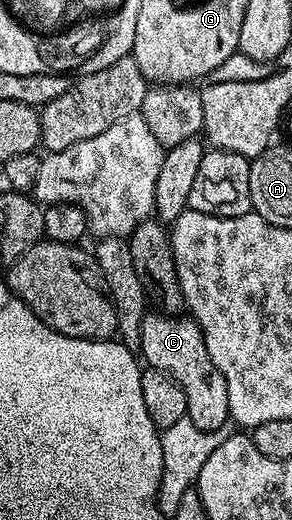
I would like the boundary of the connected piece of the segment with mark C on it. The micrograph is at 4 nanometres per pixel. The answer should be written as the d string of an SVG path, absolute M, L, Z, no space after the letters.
M147 312L143 316L140 338L141 361L151 370L159 370L172 376L172 380L176 380L176 384L184 388L186 417L192 420L192 424L196 424L196 428L218 430L231 421L228 408L228 384L224 384L224 376L220 376L220 368L212 364L212 356L208 356L204 336L193 318Z

